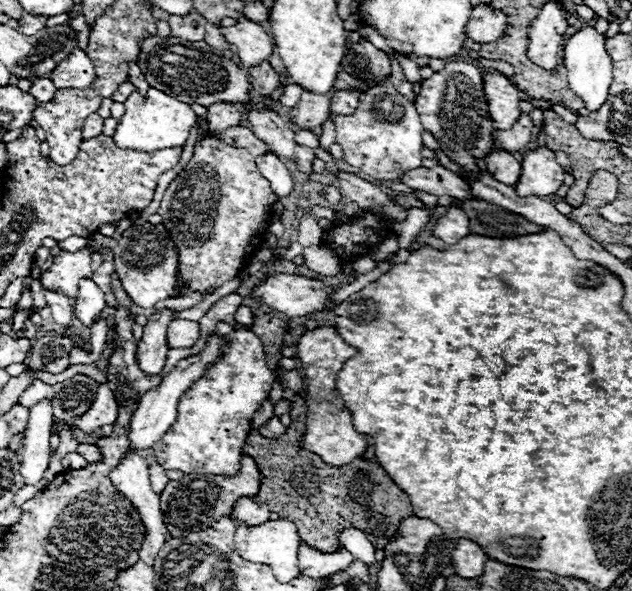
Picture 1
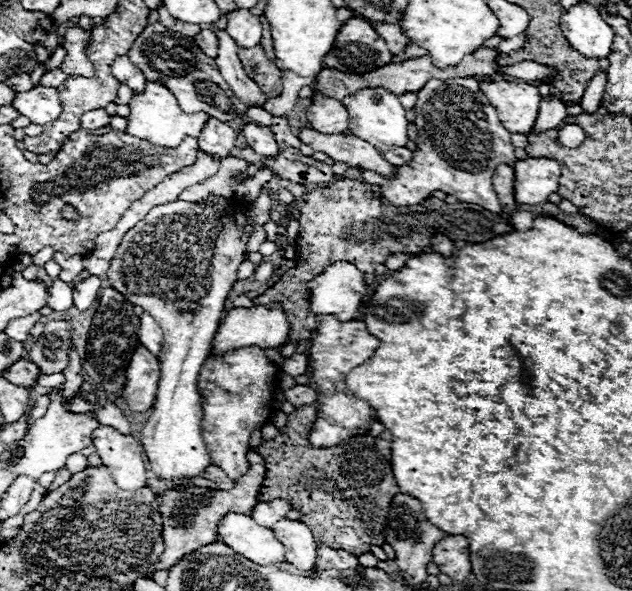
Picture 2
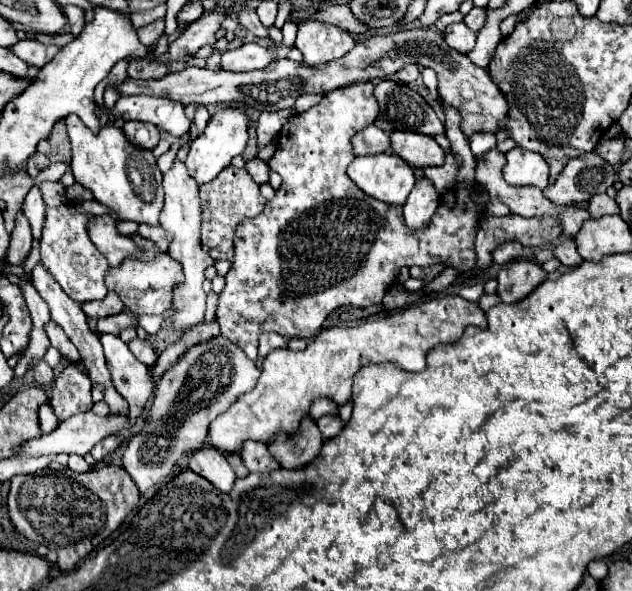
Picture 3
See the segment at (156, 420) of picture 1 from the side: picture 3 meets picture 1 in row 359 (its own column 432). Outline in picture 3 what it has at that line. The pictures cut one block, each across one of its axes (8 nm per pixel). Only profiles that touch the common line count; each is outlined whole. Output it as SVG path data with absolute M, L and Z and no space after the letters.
M420 178L406 204L404 204L404 222L410 230L422 230L424 226L430 224L436 208L438 208L438 192L434 190L432 182L426 178Z

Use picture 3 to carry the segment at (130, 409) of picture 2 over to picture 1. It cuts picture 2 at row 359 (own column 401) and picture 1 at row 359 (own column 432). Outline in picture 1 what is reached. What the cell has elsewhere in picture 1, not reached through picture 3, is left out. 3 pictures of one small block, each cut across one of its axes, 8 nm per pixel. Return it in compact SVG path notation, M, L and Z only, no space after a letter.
M162 310L148 318L142 342L138 344L138 366L154 376L160 374L168 354L168 324L174 320L174 310Z

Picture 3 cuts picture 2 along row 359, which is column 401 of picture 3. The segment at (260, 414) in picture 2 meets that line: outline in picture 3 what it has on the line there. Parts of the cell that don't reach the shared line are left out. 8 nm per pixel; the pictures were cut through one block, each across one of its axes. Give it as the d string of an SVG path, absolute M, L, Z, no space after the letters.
M368 82L364 86L346 86L344 90L334 90L332 94L324 94L322 100L312 106L310 110L302 112L302 114L294 114L280 130L278 134L278 148L276 148L276 154L270 158L268 166L278 172L282 176L282 186L280 190L276 190L276 196L274 200L270 200L264 208L264 212L252 220L244 220L240 222L240 226L236 228L236 236L234 236L234 260L232 260L232 268L230 272L226 274L226 286L224 290L220 292L220 304L218 304L218 312L216 312L216 322L220 324L220 334L224 338L228 338L230 342L234 342L236 346L240 346L244 350L244 354L256 362L256 352L258 352L258 338L260 334L264 332L278 332L278 334L284 334L286 338L314 338L324 320L328 318L330 312L334 312L336 308L340 306L354 306L354 308L368 308L368 306L374 306L374 304L380 304L382 298L384 298L384 292L390 288L390 284L396 280L398 276L398 270L402 266L432 266L432 264L446 264L446 266L454 266L456 270L460 272L468 272L474 268L474 262L476 262L476 254L474 254L474 238L476 238L476 230L478 230L478 208L476 208L476 192L478 192L478 186L476 182L470 184L470 186L464 186L464 184L454 184L448 192L442 194L442 202L432 218L432 224L428 224L424 230L420 232L412 232L404 226L404 218L402 218L402 208L398 206L388 206L380 200L374 200L370 196L366 196L346 174L346 168L348 164L356 158L354 152L352 152L352 142L350 138L364 130L366 126L370 126L374 120L376 120L376 114L379 114L378 102L374 98L374 84Z

